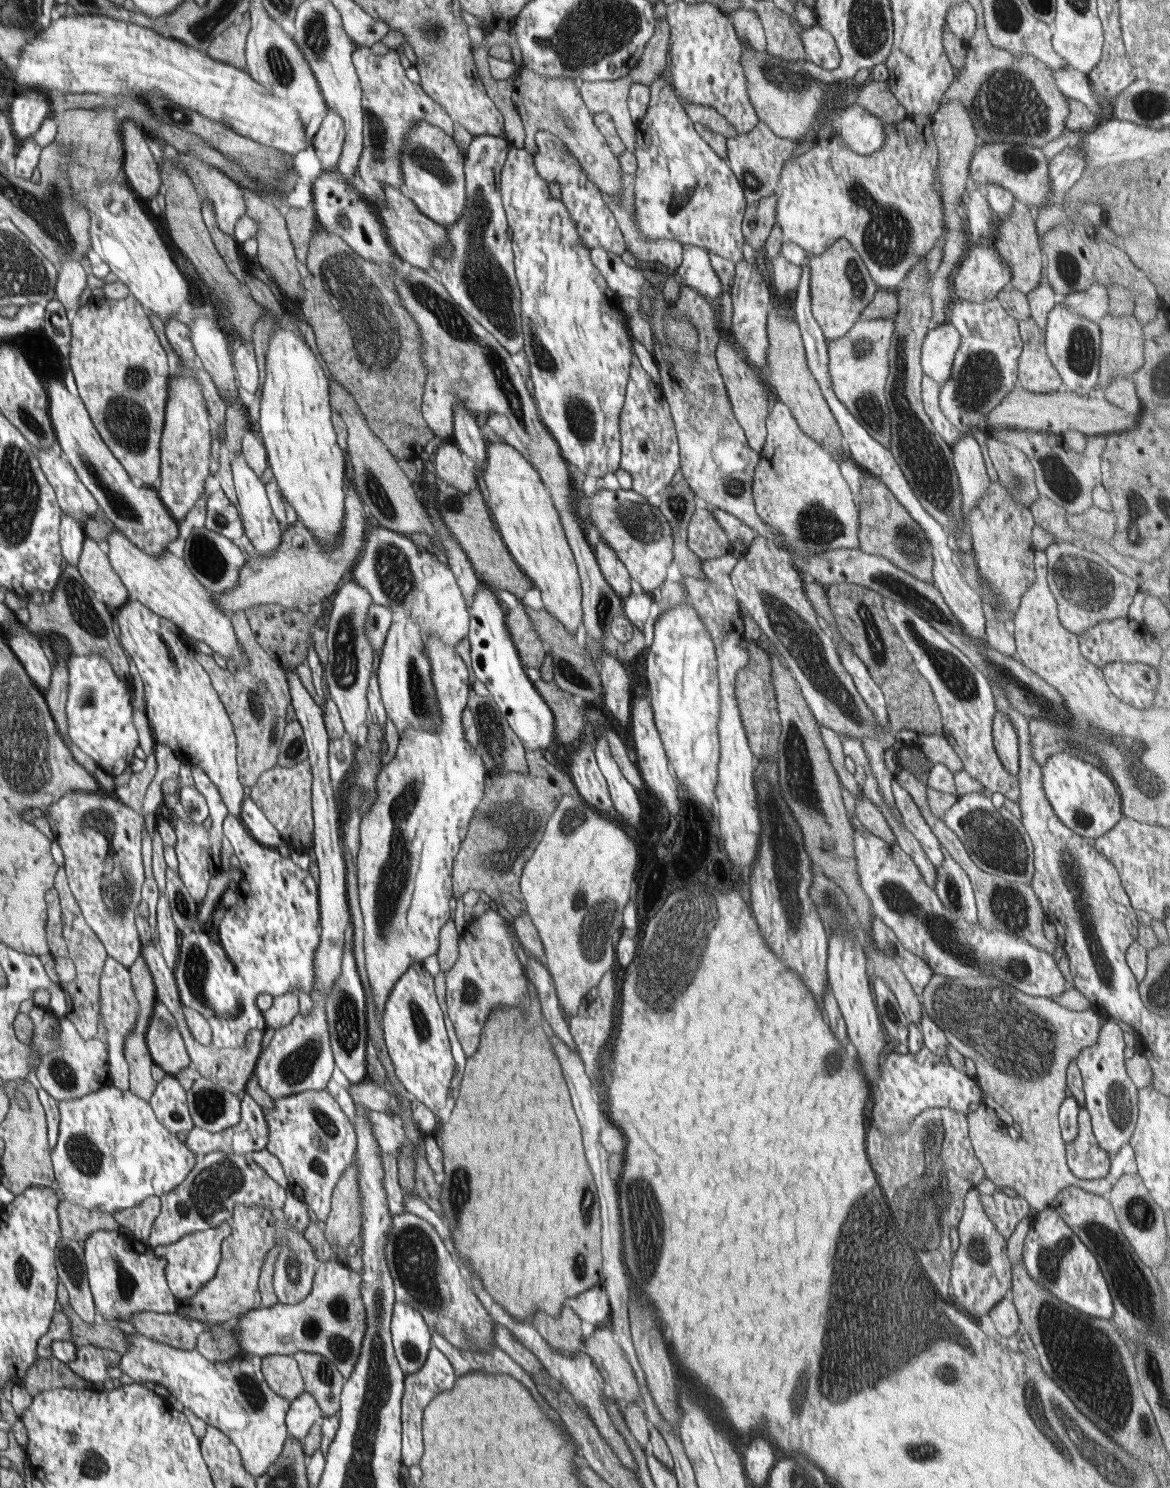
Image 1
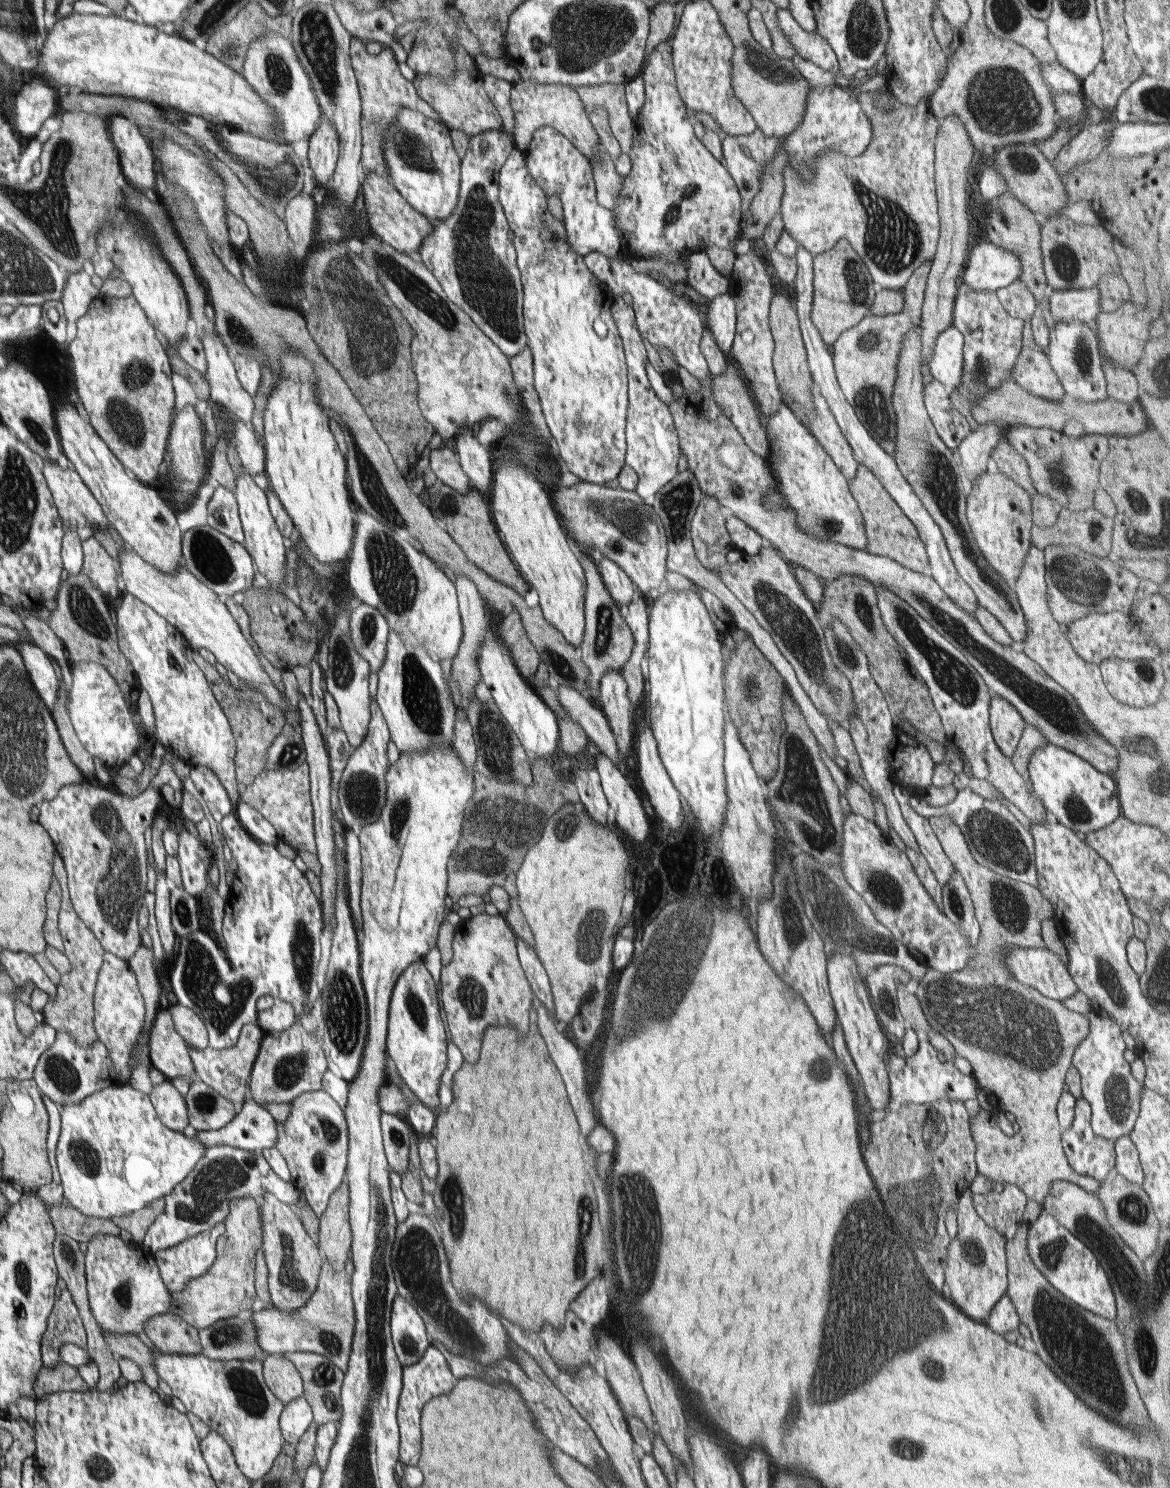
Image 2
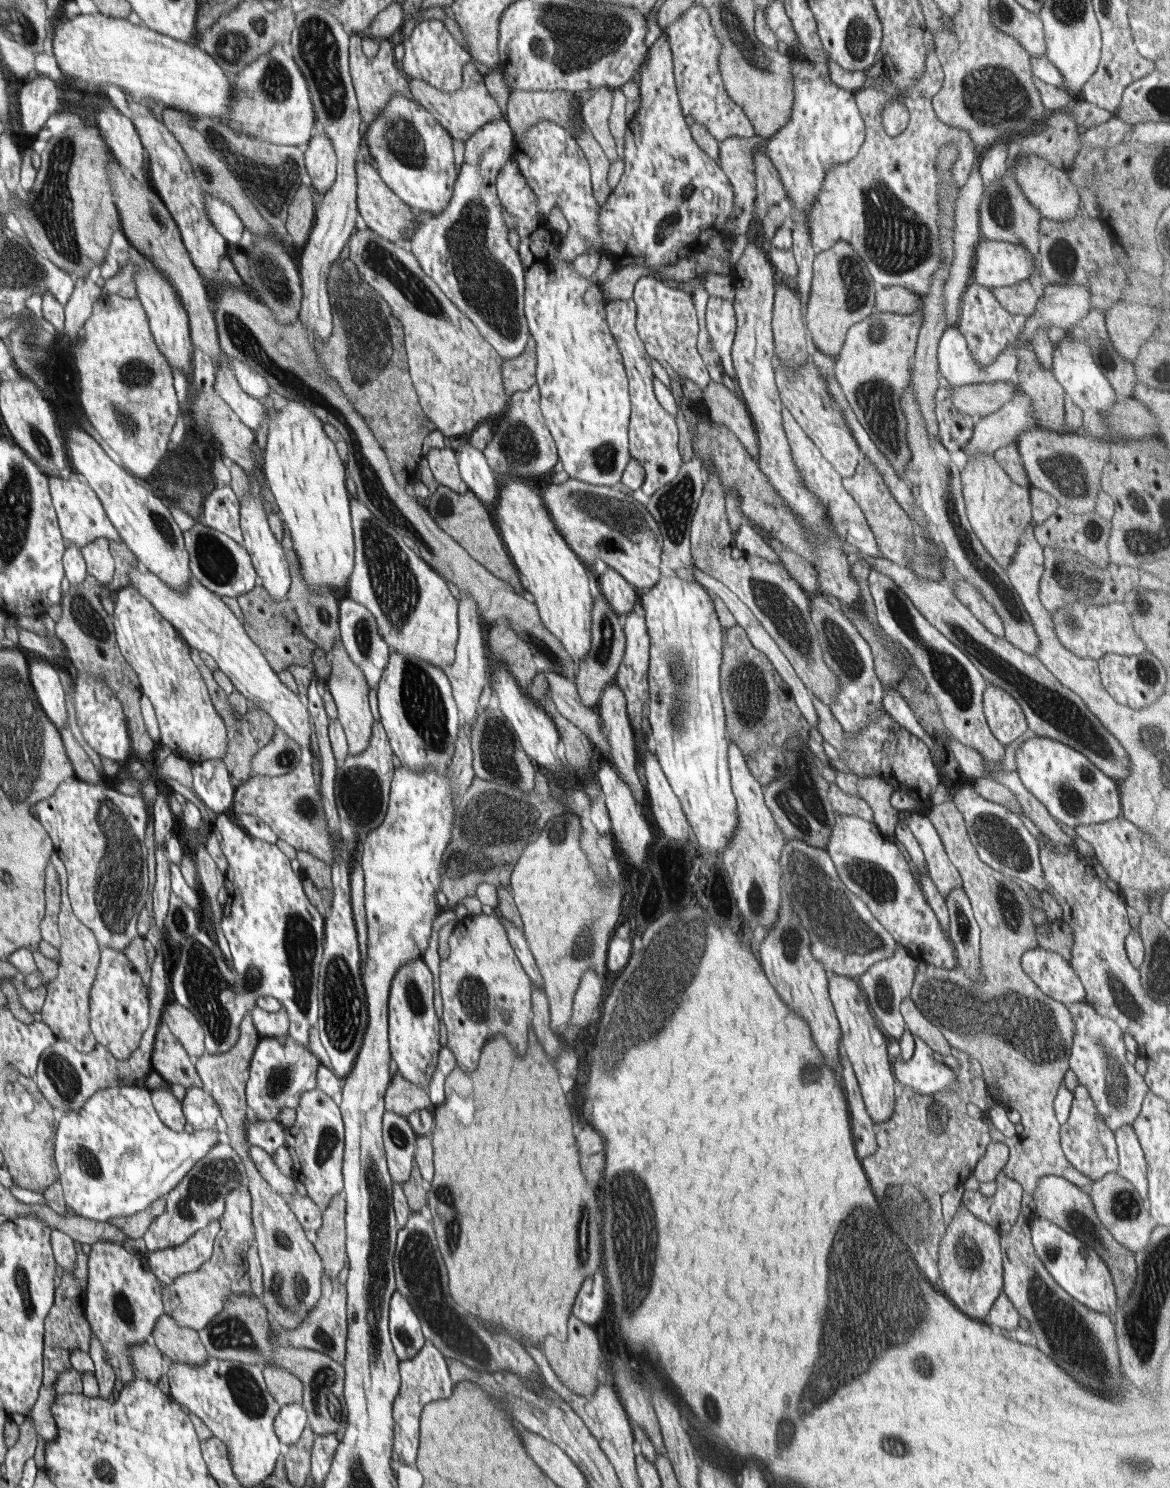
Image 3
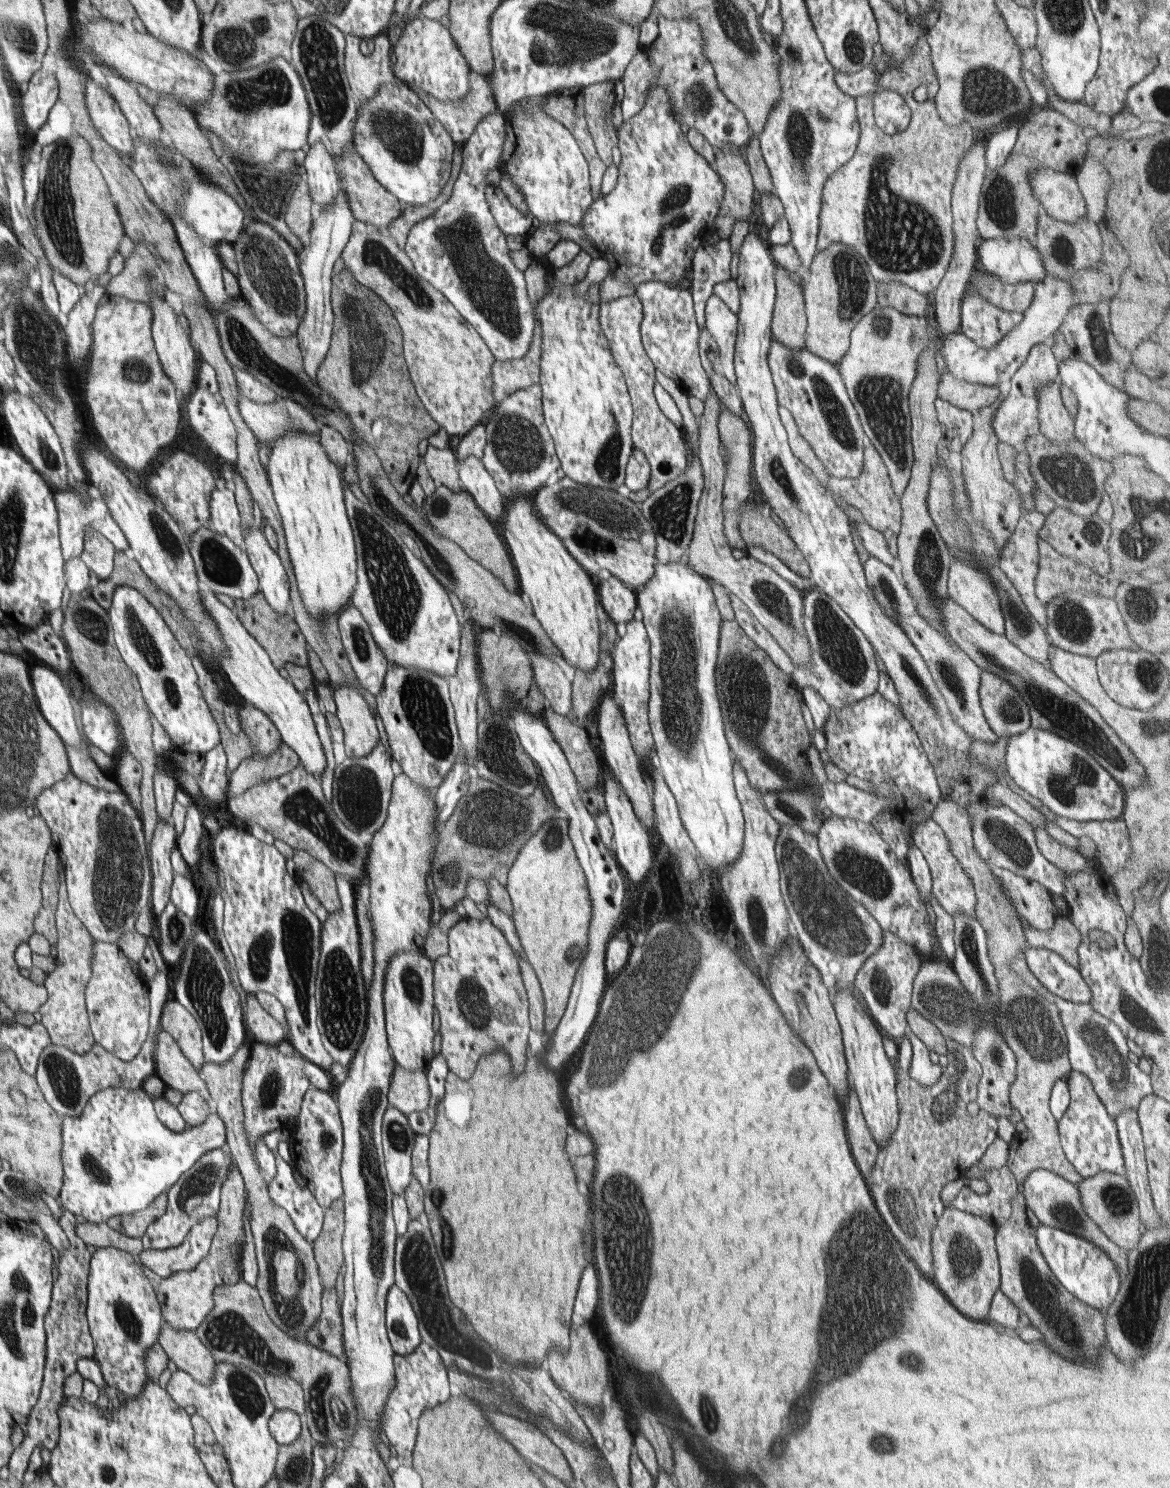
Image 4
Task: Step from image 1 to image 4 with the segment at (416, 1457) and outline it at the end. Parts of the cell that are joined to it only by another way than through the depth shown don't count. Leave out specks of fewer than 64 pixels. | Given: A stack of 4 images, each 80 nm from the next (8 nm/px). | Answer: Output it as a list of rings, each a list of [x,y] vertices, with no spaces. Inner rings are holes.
[[[424,1341],[410,1354],[394,1355],[395,1385],[386,1399],[386,1407],[382,1413],[382,1430],[390,1445],[394,1446],[397,1456],[413,1456],[418,1431],[418,1420],[428,1408],[432,1409],[451,1397],[447,1367],[435,1348]]]

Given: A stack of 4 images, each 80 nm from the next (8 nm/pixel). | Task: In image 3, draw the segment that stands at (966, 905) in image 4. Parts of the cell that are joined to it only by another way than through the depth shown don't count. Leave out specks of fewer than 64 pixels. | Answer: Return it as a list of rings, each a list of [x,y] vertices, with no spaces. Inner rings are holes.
[[[899,811],[898,815],[900,820],[909,826],[909,829],[919,842],[927,862],[929,875],[945,900],[952,889],[963,888],[959,870],[948,858],[932,821],[920,812]]]

